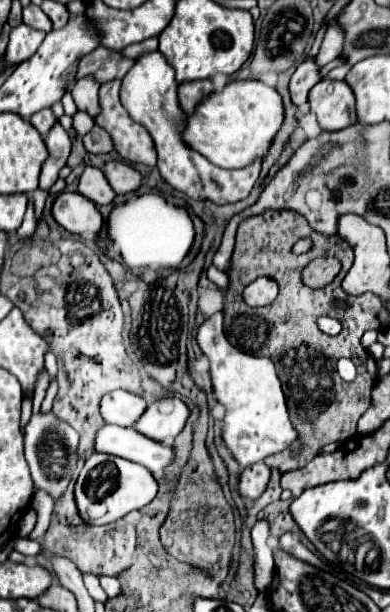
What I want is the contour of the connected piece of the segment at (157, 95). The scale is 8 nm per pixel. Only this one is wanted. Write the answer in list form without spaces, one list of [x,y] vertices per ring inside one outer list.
[[[152,51],[136,59],[136,65],[122,79],[120,99],[132,119],[145,126],[150,133],[158,151],[158,171],[174,189],[186,193],[192,199],[208,199],[218,205],[236,203],[250,195],[260,173],[260,163],[254,163],[244,171],[228,171],[204,159],[182,139],[188,117],[178,103],[178,81],[174,79],[174,69],[166,63],[160,51]]]

